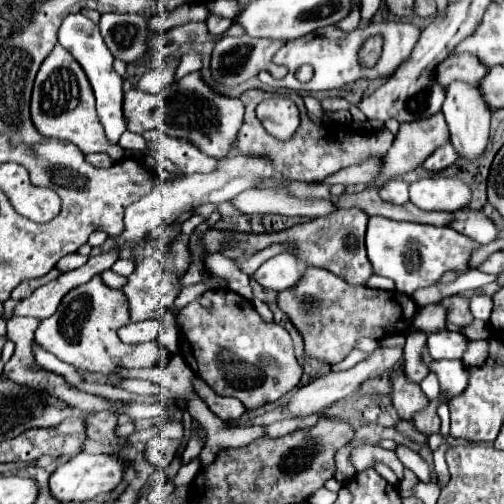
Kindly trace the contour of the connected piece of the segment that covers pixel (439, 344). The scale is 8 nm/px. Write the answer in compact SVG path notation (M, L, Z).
M458 331L430 333L426 347L434 359L460 359L468 349L464 335Z

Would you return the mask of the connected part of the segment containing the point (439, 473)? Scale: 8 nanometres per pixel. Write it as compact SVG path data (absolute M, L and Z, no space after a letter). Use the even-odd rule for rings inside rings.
M442 445L440 449L434 451L434 471L436 471L436 477L438 477L438 487L442 489L446 485L446 481L450 481L450 473L448 473L448 465L444 461L444 453L446 453L446 445Z

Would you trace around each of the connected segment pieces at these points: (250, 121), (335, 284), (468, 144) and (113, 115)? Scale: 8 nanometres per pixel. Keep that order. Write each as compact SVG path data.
M248 89L240 95L240 101L244 103L246 113L244 113L244 123L242 123L242 127L238 131L238 137L234 141L234 149L240 155L256 155L256 157L270 159L274 171L280 173L282 177L290 177L294 181L324 181L328 175L332 175L332 173L336 173L344 167L366 161L366 157L386 155L386 151L390 149L390 145L394 141L394 135L390 131L374 135L374 133L356 133L356 131L350 131L350 129L346 131L340 125L318 127L308 119L306 109L304 109L304 101L296 93L292 93L290 97L300 109L300 127L290 141L280 141L280 139L276 139L276 137L272 137L270 133L264 131L264 127L260 125L256 113L254 113L254 109L258 105L258 99L270 99L270 97L272 97L272 93L262 91L262 89Z
M308 267L294 287L278 293L276 303L302 335L304 355L328 365L342 361L362 337L380 341L388 335L406 333L418 309L404 293L346 285L334 273L318 267Z
M454 81L446 91L446 101L442 105L442 113L450 127L450 143L458 151L462 159L478 159L488 143L488 129L490 129L490 109L482 101L476 85L462 85L462 81Z
M82 13L68 15L60 25L58 43L82 65L82 69L94 89L94 95L96 95L96 109L98 109L98 117L104 125L106 139L110 143L118 143L120 135L126 131L126 119L122 117L122 95L124 95L122 93L122 77L112 67L114 57L108 51L102 35L98 31L98 25L92 23L90 19L86 19Z

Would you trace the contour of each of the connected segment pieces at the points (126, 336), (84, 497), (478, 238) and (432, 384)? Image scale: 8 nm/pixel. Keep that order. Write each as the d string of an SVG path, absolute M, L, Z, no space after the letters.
M150 319L150 321L140 321L140 323L128 323L122 329L118 329L118 337L124 343L148 343L148 341L156 341L158 335L164 331L164 327Z
M78 453L66 463L62 463L60 467L56 467L56 471L50 475L50 495L60 503L66 503L66 501L84 503L102 493L110 493L122 481L124 481L124 465L122 461L118 461L118 457L108 453L100 453L100 455Z
M468 209L458 211L458 221L454 221L452 227L476 243L490 243L498 235L498 229L490 219L486 219L482 213L474 213Z
M430 371L430 373L422 379L420 387L422 387L422 391L426 393L426 397L428 397L428 399L436 399L436 397L438 397L438 393L440 393L440 383L438 383L436 373L432 373L432 371Z

